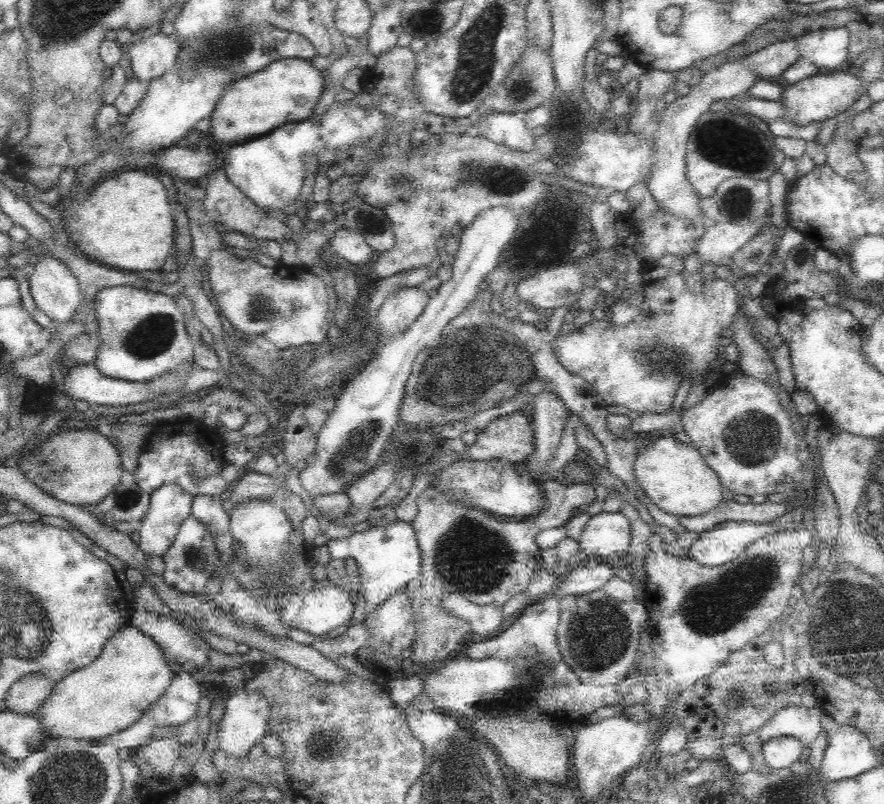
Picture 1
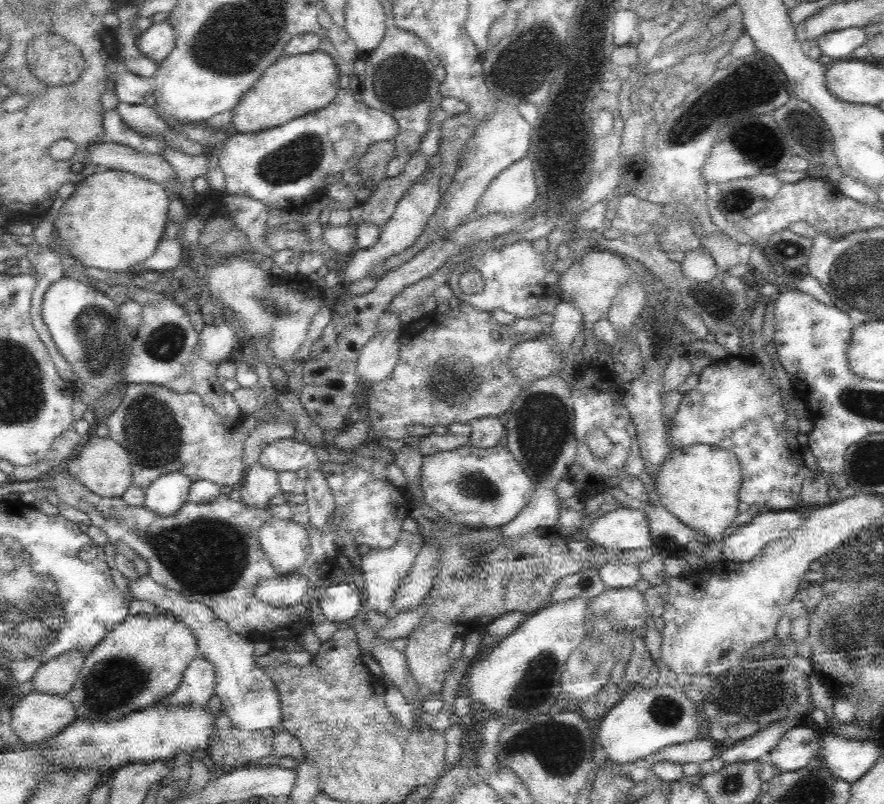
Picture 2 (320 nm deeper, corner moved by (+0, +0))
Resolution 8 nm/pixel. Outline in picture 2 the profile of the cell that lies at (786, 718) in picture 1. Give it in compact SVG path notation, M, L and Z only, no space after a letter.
M794 718L770 723L754 735L748 736L731 745L725 744L721 760L724 765L737 762L751 762L768 759L771 751L778 745L782 736L796 726Z

